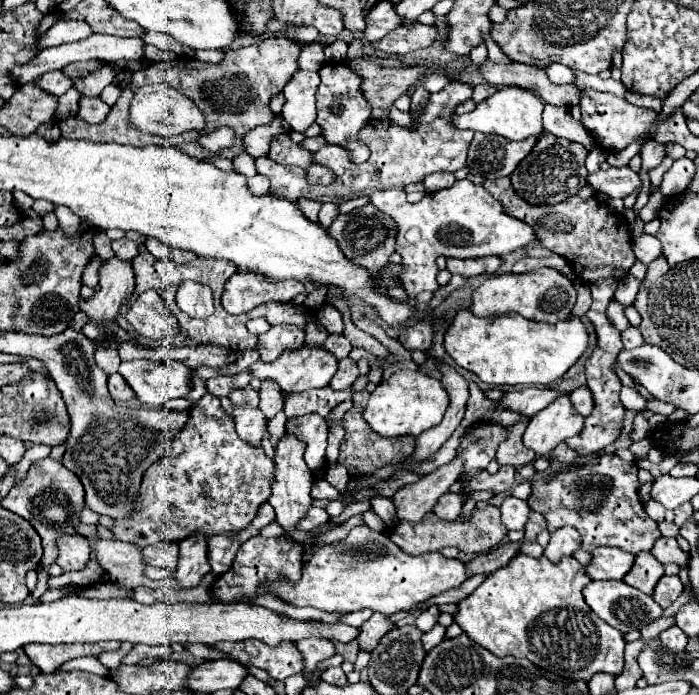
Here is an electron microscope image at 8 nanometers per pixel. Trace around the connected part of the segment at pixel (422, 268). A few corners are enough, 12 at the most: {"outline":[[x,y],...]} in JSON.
{"outline":[[483,185],[409,203],[369,201],[397,223],[399,281],[437,291],[435,259],[507,255],[537,241]]}

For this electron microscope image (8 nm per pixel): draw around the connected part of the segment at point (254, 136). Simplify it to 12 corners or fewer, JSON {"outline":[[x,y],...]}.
{"outline":[[283,119],[253,129],[243,147],[255,159],[267,155],[271,137],[283,131]]}

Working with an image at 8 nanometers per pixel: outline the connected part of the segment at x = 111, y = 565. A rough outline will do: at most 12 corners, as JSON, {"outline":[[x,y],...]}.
{"outline":[[97,541],[93,555],[111,581],[135,589],[171,587],[145,576],[141,547]]}

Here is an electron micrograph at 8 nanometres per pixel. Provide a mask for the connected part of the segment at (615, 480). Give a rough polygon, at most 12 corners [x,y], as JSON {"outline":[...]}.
{"outline":[[601,455],[533,481],[529,505],[583,551],[661,537],[637,465]]}

